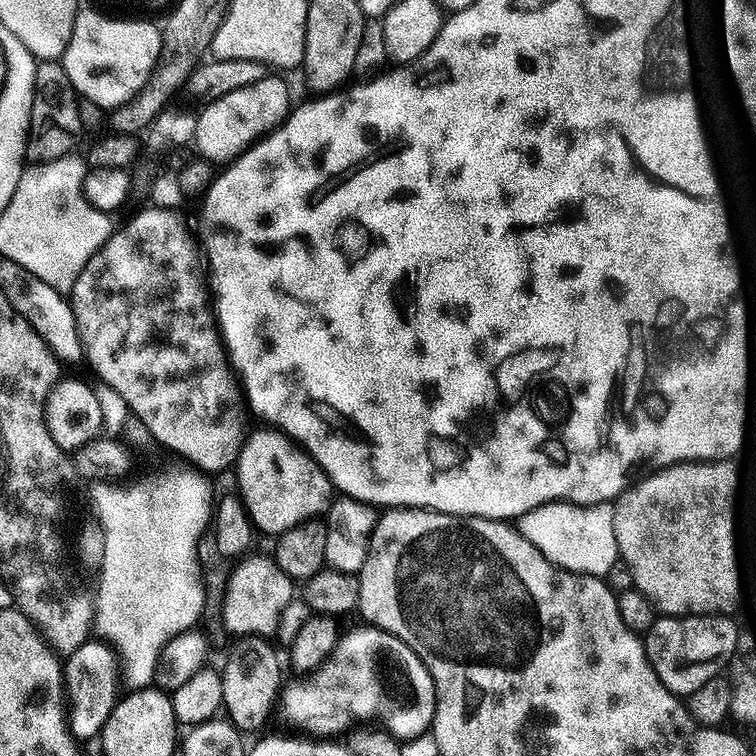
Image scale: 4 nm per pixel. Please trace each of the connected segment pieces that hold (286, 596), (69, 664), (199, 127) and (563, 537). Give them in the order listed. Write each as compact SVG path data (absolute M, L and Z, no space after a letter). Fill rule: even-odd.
M271 555L247 556L233 567L228 578L224 595L224 631L231 635L233 632L236 638L268 638L275 633L280 612L294 599L294 581L276 565Z
M89 638L85 644L78 646L62 664L64 674L64 694L66 697L66 719L72 739L95 741L104 724L110 718L118 699L118 657L103 639Z
M266 74L258 82L250 82L250 86L242 86L242 90L230 90L230 94L222 94L222 98L203 105L200 116L198 112L194 120L194 148L205 161L231 162L284 123L294 99L280 76L283 75Z
M543 504L519 517L518 527L526 539L551 564L568 572L604 578L618 560L612 522L613 507L607 504Z

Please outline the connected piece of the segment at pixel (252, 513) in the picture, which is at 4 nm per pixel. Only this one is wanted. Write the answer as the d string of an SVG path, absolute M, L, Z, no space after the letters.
M272 428L247 433L234 465L234 473L236 484L240 487L239 499L249 521L257 529L260 527L264 532L279 534L327 513L334 492L328 475L316 465L307 451L293 437Z

